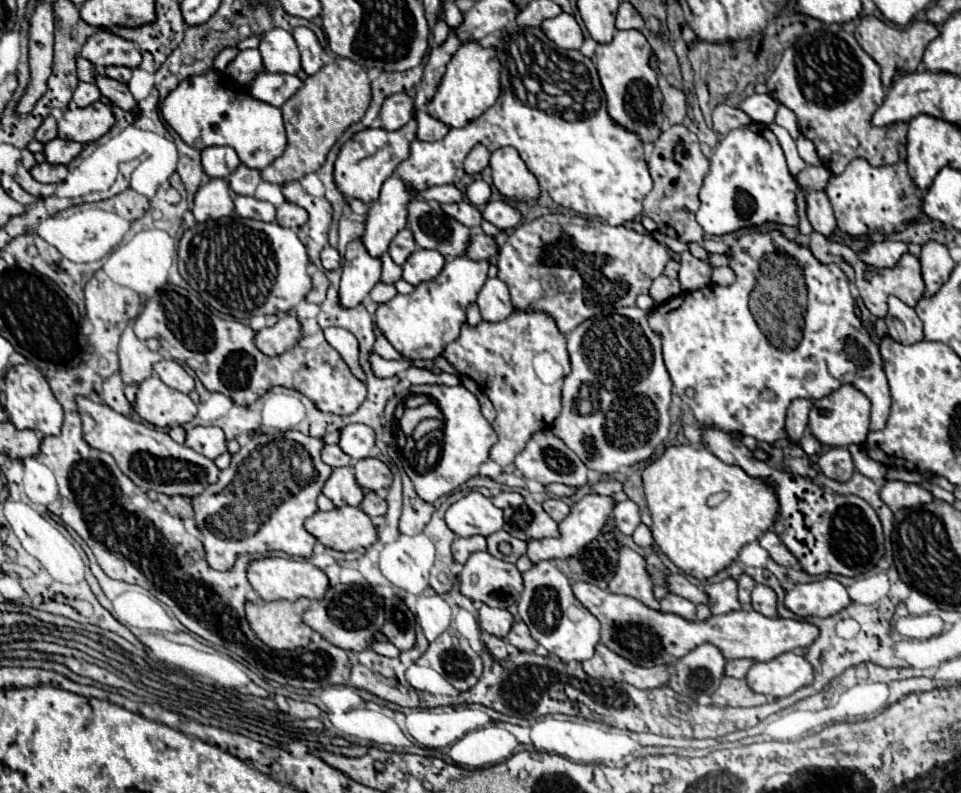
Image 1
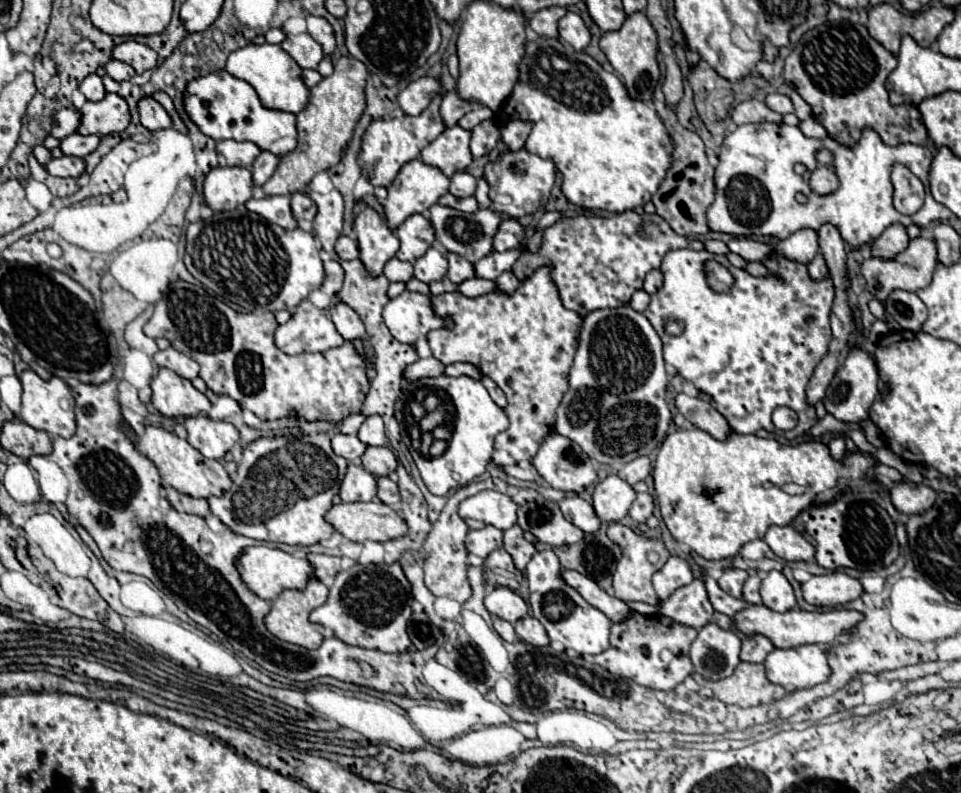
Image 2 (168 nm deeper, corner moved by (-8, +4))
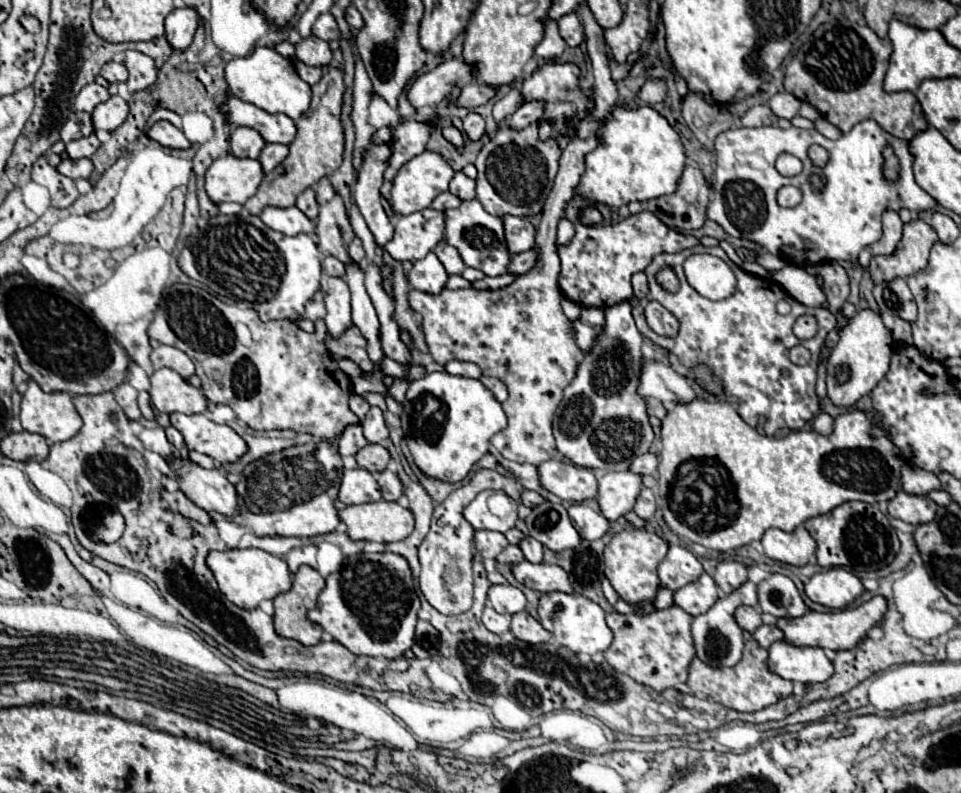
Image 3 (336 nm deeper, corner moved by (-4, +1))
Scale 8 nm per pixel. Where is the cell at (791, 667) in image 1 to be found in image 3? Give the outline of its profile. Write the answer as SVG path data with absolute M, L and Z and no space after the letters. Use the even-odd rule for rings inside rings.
M784 640L774 642L768 650L768 668L784 680L818 684L832 676L832 662L826 658L822 648L800 648Z

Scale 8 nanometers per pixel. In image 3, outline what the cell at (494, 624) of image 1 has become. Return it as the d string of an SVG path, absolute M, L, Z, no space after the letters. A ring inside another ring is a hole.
M490 586L488 602L500 614L518 614L526 608L526 596L516 586Z

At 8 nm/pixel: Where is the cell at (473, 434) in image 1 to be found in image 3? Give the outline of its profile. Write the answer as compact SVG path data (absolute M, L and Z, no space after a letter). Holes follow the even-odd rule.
M432 372L420 380L410 382L406 400L404 400L404 410L406 414L410 414L410 420L412 420L408 422L408 428L406 428L406 432L412 434L406 438L408 448L412 452L412 460L428 478L450 482L450 484L462 482L470 474L472 466L490 450L490 438L498 434L502 428L506 428L506 414L502 406L496 402L490 390L480 384L480 380L450 376L446 372ZM430 398L442 404L444 408L442 416L446 416L436 444L430 444L434 416L430 416L424 410ZM416 432L422 432L422 436L416 436Z

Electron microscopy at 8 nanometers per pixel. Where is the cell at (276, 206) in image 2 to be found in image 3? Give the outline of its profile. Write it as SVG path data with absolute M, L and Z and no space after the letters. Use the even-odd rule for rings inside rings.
M266 206L262 212L260 212L260 220L276 230L276 232L282 232L286 236L296 236L296 234L312 234L314 232L314 224L312 220L308 220L296 206L290 206L290 208L276 208L276 206Z

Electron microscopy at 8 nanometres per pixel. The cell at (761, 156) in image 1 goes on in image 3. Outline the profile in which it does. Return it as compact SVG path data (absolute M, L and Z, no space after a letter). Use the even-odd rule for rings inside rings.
M874 120L856 124L838 140L828 140L816 130L802 130L796 126L790 126L788 130L774 126L726 130L716 138L714 192L710 196L706 218L720 224L726 234L752 240L766 252L784 256L794 266L804 268L808 264L830 260L854 262L862 248L878 242L882 236L880 218L886 208L894 212L900 212L902 208L924 212L936 206L936 200L916 184L912 166L914 154L910 154L908 142L884 132ZM810 144L820 144L830 154L824 170L826 188L820 192L814 192L808 182L810 174L816 172L806 154ZM888 144L900 164L900 176L896 182L890 182L884 176L882 152ZM784 152L794 154L804 164L804 170L794 178L780 176L774 168L776 158ZM786 184L802 190L804 198L796 208L782 208L776 202L778 190Z

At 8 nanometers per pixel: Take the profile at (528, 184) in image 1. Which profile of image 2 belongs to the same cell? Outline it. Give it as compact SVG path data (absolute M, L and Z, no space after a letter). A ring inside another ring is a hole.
M522 119L508 121L502 125L502 141L506 143L508 149L518 151L526 143L530 129L532 129L532 121L522 121Z

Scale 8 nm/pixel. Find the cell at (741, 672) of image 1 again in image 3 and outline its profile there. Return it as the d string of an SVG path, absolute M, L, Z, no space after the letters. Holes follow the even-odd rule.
M762 624L760 628L756 628L756 632L752 634L752 638L758 642L758 646L762 646L764 650L768 650L770 644L782 640L784 636L782 636L782 632L780 632L776 626L772 626L772 624Z

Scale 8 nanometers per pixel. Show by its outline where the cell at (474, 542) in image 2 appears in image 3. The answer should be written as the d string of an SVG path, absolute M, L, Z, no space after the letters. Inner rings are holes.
M476 530L474 532L474 546L482 558L496 558L508 546L508 540L502 532Z

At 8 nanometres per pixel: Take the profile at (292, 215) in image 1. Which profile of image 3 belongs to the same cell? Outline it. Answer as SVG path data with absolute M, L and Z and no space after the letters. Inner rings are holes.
M312 188L304 190L298 198L296 198L296 206L310 218L316 220L318 218L318 202L316 202L316 194Z

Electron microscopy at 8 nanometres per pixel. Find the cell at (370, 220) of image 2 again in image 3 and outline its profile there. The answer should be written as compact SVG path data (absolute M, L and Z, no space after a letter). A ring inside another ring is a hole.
M380 128L376 132L376 142L372 150L364 158L364 166L358 174L358 180L354 184L354 200L360 208L360 214L364 216L374 240L378 246L384 246L390 242L394 228L380 204L380 186L382 186L382 174L386 170L386 160L390 156L390 140L392 130Z

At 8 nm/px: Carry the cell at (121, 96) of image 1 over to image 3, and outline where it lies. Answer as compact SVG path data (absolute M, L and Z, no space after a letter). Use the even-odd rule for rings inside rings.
M158 120L150 130L148 130L148 138L160 142L162 146L168 148L188 148L190 142L186 140L184 132L178 130L174 124L170 124L168 120Z

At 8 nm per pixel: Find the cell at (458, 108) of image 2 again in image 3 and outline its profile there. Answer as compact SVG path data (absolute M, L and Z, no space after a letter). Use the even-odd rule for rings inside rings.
M472 82L472 84L468 84L468 86L462 88L462 92L460 92L458 98L450 98L450 104L466 108L466 110L472 110L476 106L486 104L494 94L496 94L496 88Z

